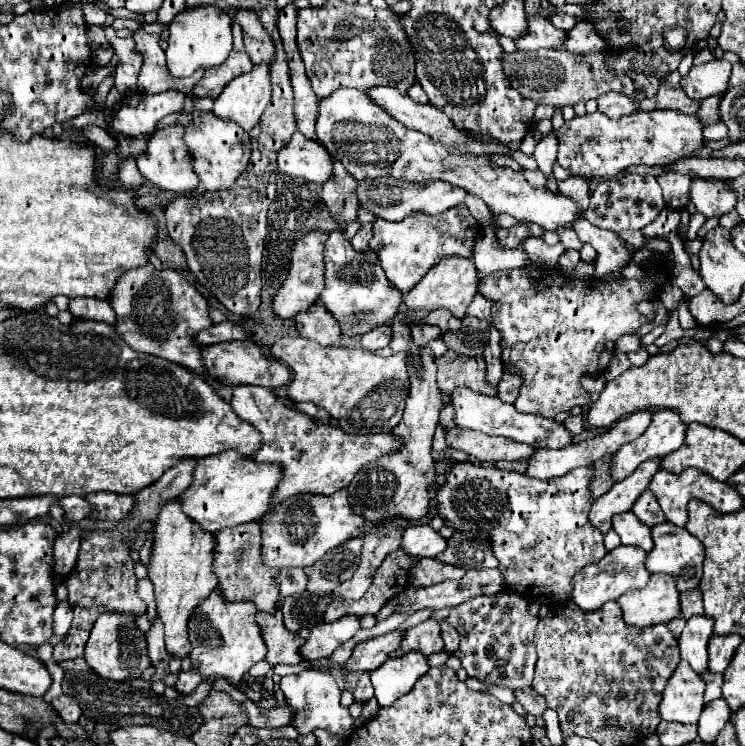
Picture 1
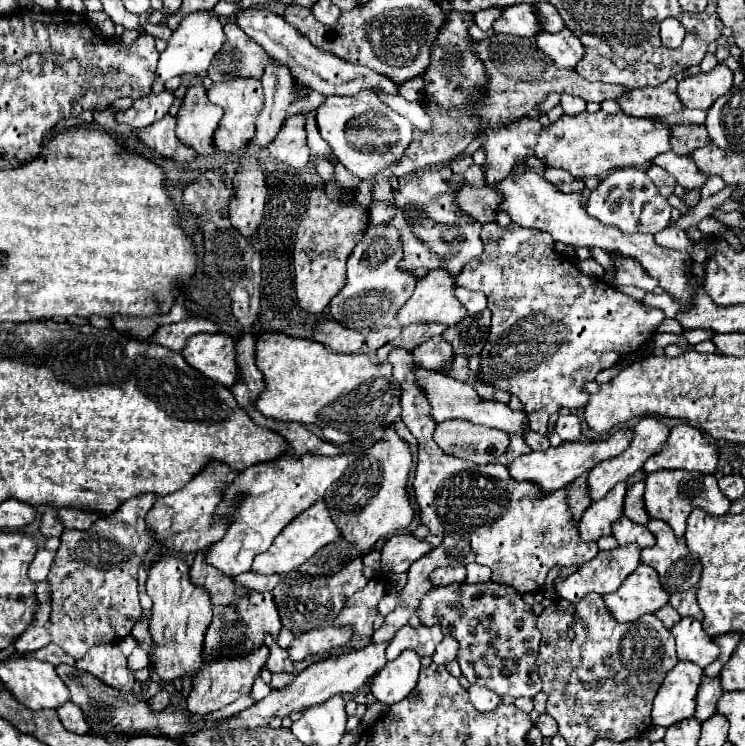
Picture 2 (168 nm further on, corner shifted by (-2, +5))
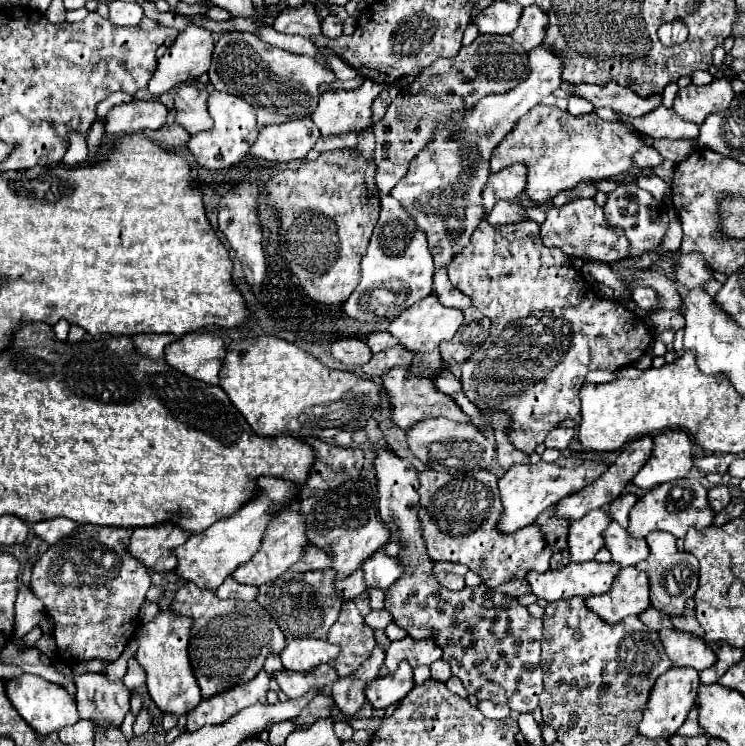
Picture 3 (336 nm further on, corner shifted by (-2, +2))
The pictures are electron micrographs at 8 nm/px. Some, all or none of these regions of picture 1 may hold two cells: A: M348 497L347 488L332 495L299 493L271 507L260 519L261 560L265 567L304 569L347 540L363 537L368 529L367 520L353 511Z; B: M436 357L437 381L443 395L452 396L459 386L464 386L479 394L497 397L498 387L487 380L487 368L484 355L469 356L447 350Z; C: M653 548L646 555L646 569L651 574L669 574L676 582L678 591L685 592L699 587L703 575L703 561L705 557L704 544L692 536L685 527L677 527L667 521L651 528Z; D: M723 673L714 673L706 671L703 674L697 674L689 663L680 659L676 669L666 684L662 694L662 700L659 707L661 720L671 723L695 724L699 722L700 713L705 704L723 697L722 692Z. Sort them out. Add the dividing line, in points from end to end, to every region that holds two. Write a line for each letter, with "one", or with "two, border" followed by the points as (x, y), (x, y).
A: one
B: one
C: one
D: two, border (701, 674), (700, 676), (705, 683), (703, 692), (703, 701), (705, 703)

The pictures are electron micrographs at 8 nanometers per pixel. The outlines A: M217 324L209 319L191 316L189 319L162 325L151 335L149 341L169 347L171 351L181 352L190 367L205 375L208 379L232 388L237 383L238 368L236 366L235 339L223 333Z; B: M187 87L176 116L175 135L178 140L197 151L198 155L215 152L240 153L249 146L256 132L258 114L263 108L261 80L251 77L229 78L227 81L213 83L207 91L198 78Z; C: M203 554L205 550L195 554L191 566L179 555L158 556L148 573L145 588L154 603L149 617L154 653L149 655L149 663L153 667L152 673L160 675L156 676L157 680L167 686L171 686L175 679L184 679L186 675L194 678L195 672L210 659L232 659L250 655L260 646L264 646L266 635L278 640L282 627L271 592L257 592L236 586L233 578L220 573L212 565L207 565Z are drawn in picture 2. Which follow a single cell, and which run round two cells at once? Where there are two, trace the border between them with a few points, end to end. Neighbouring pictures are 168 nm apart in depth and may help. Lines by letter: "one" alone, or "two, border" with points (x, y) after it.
A: two, border (220, 331), (193, 334), (185, 342), (181, 352)
B: two, border (207, 91), (207, 98), (223, 111), (212, 135), (215, 151)
C: two, border (189, 566), (189, 579), (209, 595), (211, 605), (212, 616), (203, 636), (203, 662)

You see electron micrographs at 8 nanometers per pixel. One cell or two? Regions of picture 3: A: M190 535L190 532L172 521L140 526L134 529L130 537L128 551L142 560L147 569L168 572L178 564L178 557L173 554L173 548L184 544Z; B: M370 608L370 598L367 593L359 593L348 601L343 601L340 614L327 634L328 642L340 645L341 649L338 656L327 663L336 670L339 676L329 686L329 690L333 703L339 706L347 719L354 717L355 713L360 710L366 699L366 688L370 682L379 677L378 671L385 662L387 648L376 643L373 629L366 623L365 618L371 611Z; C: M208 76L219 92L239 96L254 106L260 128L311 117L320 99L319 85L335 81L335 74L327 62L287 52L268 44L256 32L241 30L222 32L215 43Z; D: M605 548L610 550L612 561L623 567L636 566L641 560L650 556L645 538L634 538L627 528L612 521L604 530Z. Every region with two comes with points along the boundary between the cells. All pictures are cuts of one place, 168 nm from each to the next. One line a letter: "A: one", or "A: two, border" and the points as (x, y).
A: one
B: two, border (376, 644), (352, 673), (339, 677)
C: one
D: one

